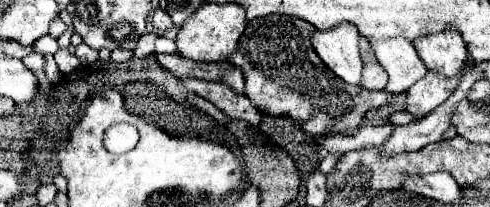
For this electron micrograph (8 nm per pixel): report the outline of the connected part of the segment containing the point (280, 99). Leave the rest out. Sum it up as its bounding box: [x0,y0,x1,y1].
[228,16,394,138]

